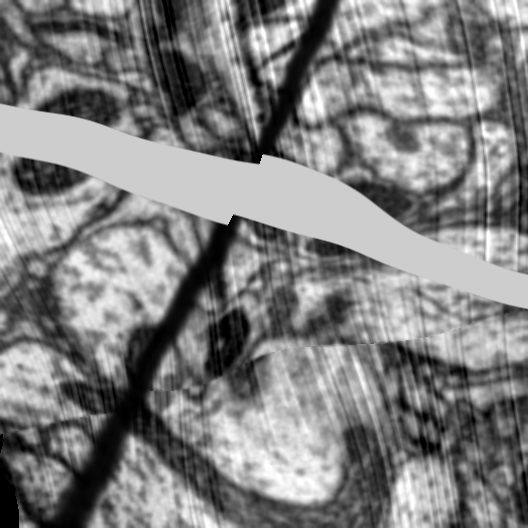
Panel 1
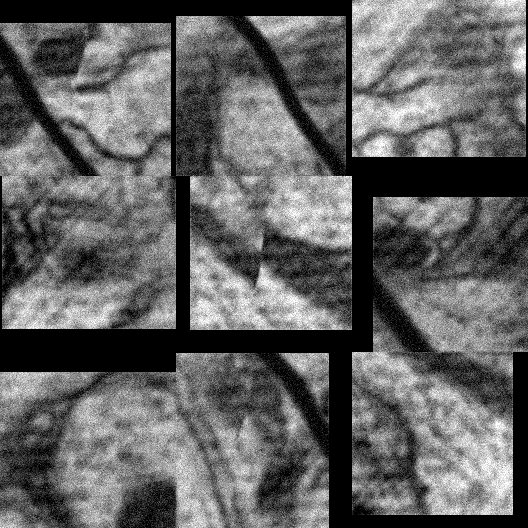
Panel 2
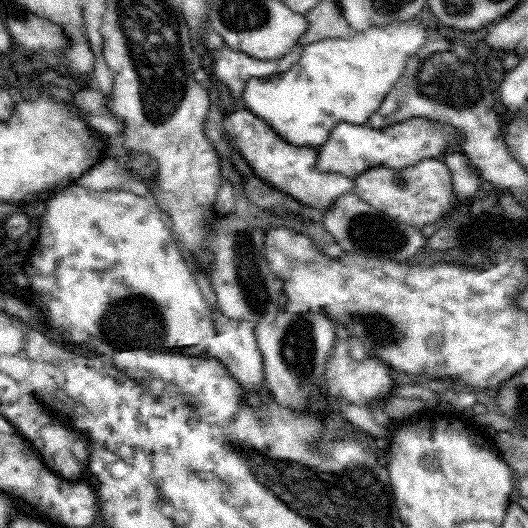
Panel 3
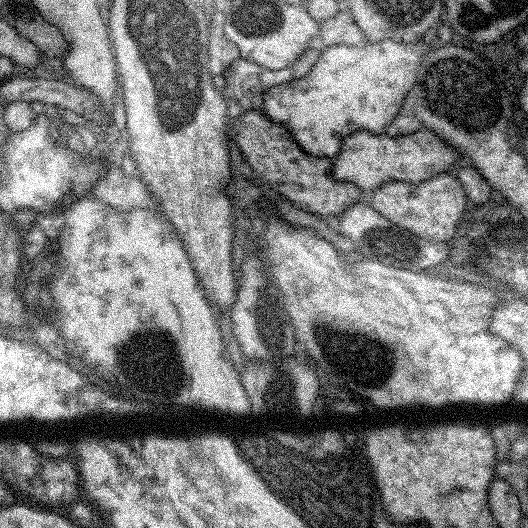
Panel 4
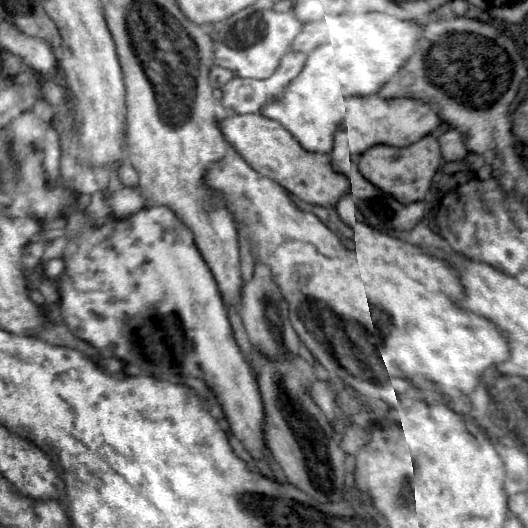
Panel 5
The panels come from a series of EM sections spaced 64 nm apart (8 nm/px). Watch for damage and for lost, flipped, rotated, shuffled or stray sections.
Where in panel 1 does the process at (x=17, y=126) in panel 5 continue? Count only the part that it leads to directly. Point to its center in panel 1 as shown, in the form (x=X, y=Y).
(x=3, y=95)

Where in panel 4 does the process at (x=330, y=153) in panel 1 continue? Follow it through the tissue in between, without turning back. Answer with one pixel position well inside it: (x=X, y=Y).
(x=274, y=155)

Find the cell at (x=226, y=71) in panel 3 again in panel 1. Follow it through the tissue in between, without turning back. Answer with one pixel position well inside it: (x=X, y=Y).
(x=267, y=41)

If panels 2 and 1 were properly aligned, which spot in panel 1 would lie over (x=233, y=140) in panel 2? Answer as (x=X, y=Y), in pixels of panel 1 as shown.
(x=396, y=520)

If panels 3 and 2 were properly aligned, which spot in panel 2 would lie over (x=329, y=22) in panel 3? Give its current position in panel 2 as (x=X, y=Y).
(x=152, y=32)

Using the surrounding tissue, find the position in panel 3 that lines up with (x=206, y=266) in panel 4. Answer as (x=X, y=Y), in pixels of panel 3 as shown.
(x=189, y=245)

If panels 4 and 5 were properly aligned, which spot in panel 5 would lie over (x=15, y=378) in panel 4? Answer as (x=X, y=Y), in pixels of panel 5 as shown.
(x=12, y=359)

